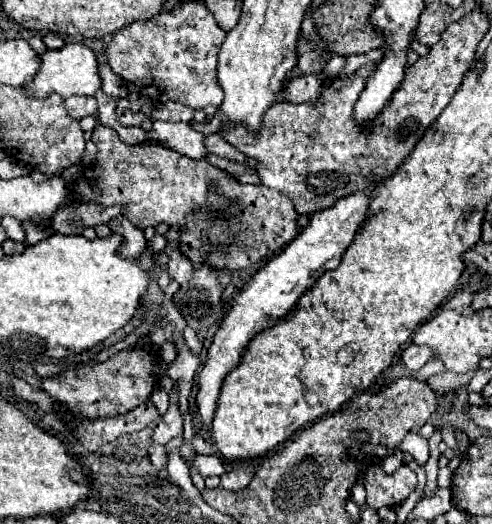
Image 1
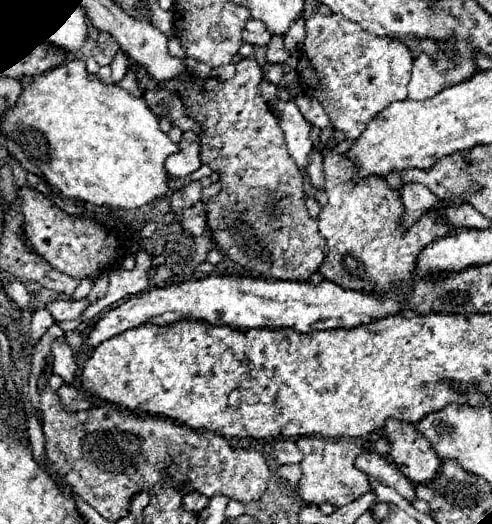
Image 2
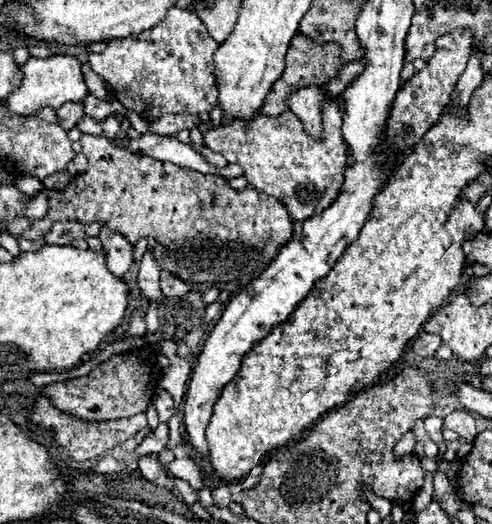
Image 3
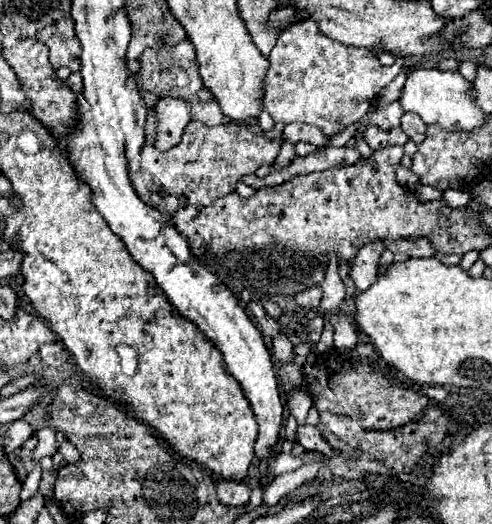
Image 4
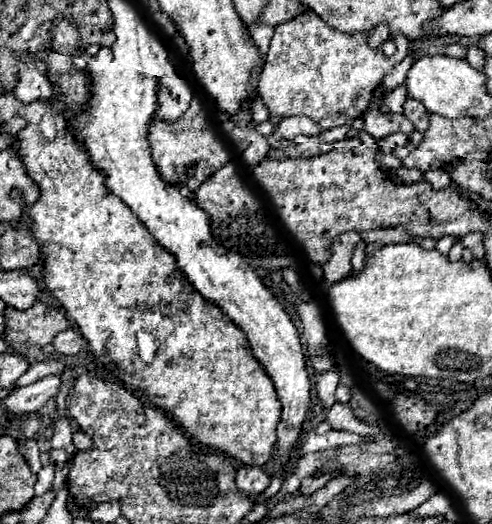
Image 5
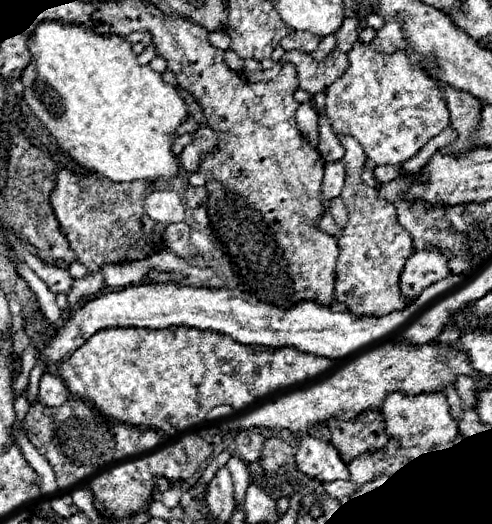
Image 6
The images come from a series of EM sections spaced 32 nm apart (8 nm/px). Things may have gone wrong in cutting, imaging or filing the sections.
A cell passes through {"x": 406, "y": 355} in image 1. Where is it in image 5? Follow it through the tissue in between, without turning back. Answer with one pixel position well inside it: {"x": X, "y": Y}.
{"x": 67, "y": 342}

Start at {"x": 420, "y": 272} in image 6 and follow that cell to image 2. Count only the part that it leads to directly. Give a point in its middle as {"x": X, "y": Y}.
{"x": 417, "y": 198}

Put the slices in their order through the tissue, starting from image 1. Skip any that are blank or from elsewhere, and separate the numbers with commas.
1, 2, 3, 4, 5, 6

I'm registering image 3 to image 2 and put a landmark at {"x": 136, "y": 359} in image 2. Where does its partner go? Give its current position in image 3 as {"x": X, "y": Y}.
{"x": 240, "y": 418}

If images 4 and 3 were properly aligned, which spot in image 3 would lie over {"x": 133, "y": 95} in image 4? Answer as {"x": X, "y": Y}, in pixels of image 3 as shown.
{"x": 350, "y": 87}

